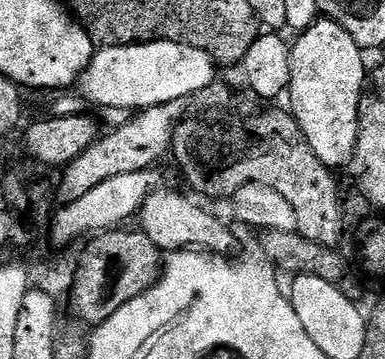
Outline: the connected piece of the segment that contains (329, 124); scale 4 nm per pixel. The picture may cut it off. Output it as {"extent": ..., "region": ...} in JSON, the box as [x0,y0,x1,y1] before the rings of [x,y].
{"extent":[288,18,368,170],"region":[[[319,18],[307,32],[301,33],[293,41],[290,49],[292,58],[292,78],[288,89],[289,111],[298,121],[302,132],[306,135],[308,146],[324,162],[327,168],[339,170],[351,163],[354,159],[354,151],[358,146],[358,111],[362,108],[364,91],[362,87],[368,84],[368,68],[366,72],[366,60],[364,50],[354,41],[352,34],[344,30],[336,21],[329,18]]]}

